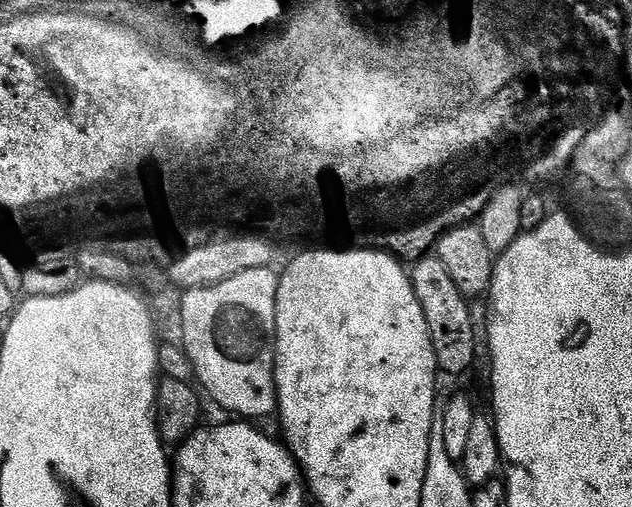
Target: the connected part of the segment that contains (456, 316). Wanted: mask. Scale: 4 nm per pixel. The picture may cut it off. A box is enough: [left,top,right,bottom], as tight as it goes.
[410,253,478,375]

